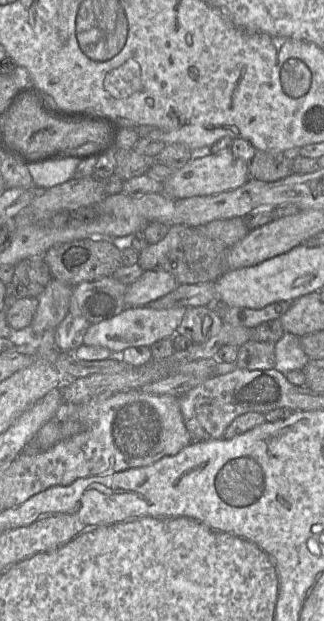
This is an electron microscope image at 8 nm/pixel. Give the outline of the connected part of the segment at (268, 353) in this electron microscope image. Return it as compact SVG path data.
M250 340L239 347L235 365L239 369L269 370L275 368L275 344Z

